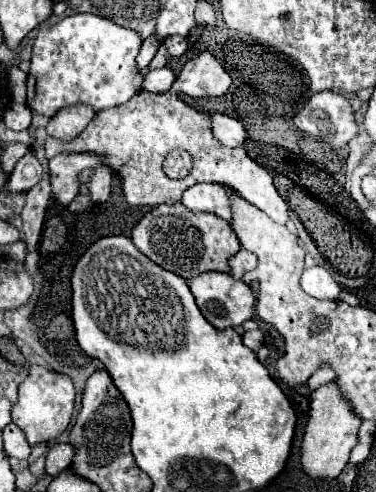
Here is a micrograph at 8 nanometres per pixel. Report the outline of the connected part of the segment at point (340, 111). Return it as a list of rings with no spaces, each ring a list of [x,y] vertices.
[[[326,90],[312,94],[304,108],[296,112],[294,122],[304,134],[332,144],[334,148],[344,148],[360,132],[350,100],[342,94]]]

